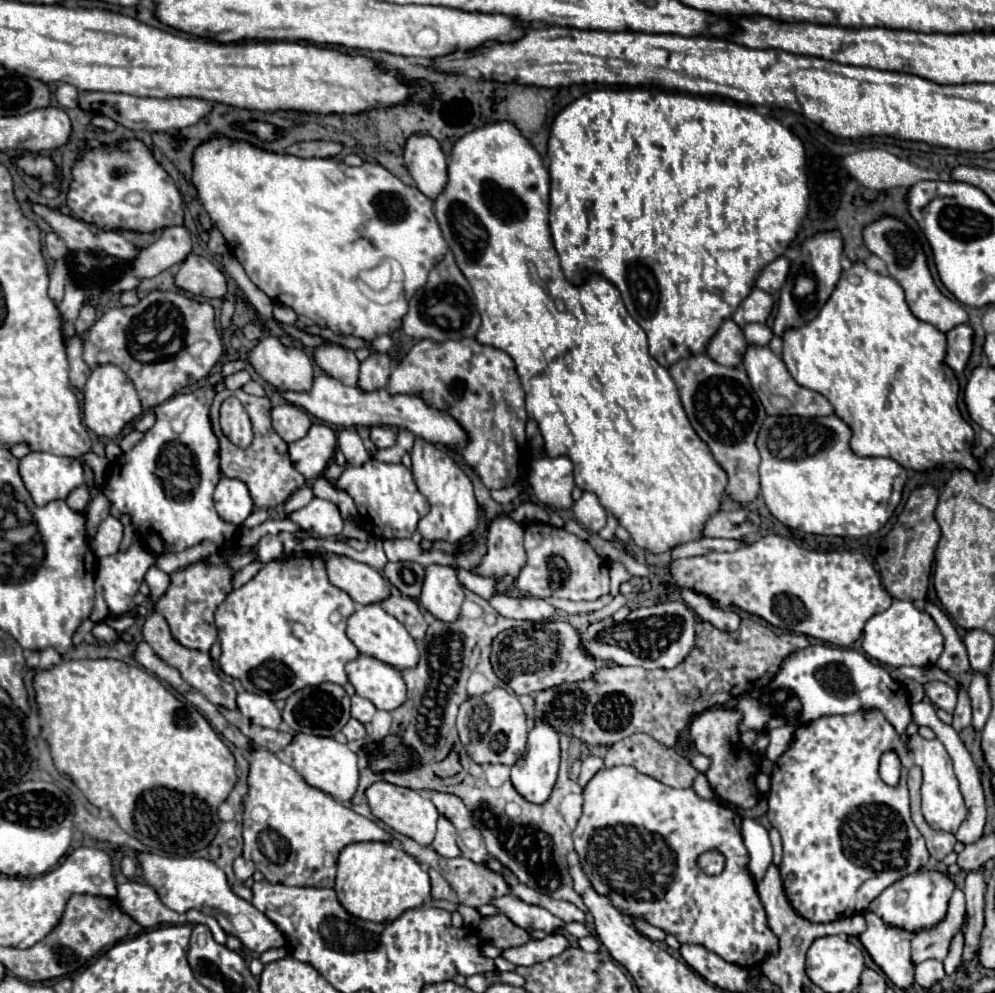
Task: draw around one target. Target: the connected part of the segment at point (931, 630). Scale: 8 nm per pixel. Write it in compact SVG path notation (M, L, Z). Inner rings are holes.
M892 599L892 605L874 615L866 627L864 627L864 641L862 641L864 651L878 659L882 665L890 667L902 667L902 665L936 665L940 653L944 651L944 637L934 623L934 619L926 613L916 609L910 601L902 599Z

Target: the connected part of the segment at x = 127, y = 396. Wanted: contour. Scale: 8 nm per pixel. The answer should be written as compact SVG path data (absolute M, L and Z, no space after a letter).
M108 363L92 369L84 385L84 423L88 429L92 429L100 437L114 439L124 429L124 425L130 423L140 413L142 413L142 403L138 399L134 383L130 383L128 375L120 367Z

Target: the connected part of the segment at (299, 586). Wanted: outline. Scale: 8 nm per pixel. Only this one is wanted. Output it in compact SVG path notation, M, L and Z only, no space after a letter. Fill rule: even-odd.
M318 555L270 561L246 585L234 589L218 605L216 627L222 645L220 667L226 675L238 679L246 691L270 697L272 701L288 699L294 691L308 685L326 681L344 685L348 681L344 665L360 655L356 645L346 637L346 621L354 609L354 601L344 591L330 585L324 561Z

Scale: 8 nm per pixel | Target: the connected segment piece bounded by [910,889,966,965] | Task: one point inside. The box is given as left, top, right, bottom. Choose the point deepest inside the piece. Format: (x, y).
(933, 944)

